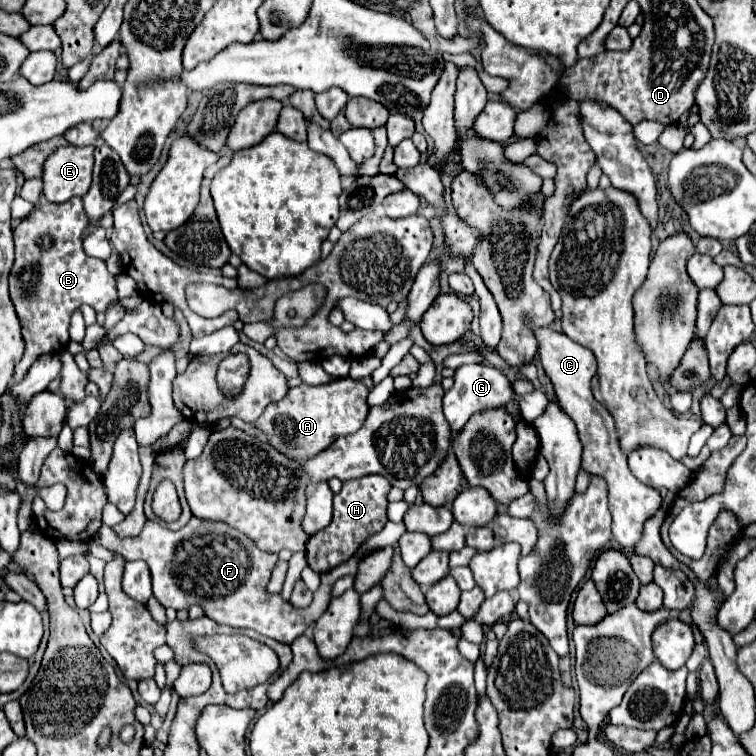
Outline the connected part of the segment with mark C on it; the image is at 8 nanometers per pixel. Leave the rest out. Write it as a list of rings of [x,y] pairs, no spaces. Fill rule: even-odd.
[[[533,326],[531,328],[537,340],[537,352],[541,358],[541,364],[545,368],[547,378],[551,380],[557,400],[563,408],[563,412],[575,422],[579,430],[579,440],[583,444],[583,462],[581,468],[589,476],[599,476],[607,482],[607,500],[609,510],[613,516],[613,540],[621,546],[635,546],[635,542],[641,538],[643,522],[649,520],[661,506],[661,496],[651,486],[641,484],[627,466],[627,456],[621,452],[617,442],[617,430],[613,416],[593,398],[591,394],[591,378],[595,376],[597,362],[589,348],[569,340],[563,332],[555,332],[547,326]]]

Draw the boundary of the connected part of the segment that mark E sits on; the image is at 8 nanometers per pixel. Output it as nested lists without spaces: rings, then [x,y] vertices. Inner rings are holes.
[[[71,144],[57,148],[45,164],[43,164],[43,194],[49,202],[67,202],[73,196],[83,196],[91,186],[91,170],[93,170],[93,150],[95,148],[73,148]]]

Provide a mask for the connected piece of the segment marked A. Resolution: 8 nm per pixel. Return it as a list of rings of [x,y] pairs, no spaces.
[[[335,378],[323,386],[301,384],[291,388],[283,400],[271,402],[255,420],[255,428],[263,432],[267,442],[293,460],[309,460],[329,448],[333,440],[357,432],[369,412],[369,388],[353,378]]]

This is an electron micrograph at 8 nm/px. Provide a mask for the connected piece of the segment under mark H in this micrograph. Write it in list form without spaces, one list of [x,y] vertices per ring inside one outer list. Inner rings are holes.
[[[377,474],[343,482],[341,492],[333,498],[331,524],[307,540],[307,550],[305,550],[307,562],[315,572],[319,574],[329,572],[331,568],[349,560],[357,552],[357,548],[367,540],[367,536],[379,532],[385,526],[389,488],[391,484],[385,480],[385,476],[377,476]]]

